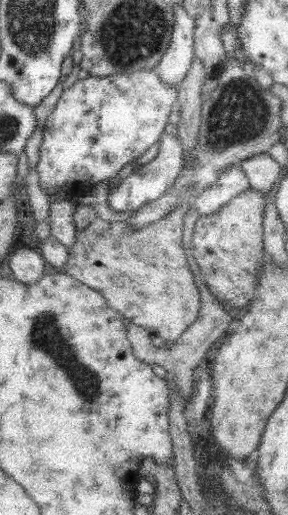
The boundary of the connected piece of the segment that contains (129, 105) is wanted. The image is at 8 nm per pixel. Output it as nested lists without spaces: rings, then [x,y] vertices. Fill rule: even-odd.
[[[155,69],[139,70],[130,74],[111,74],[105,77],[91,76],[84,79],[72,77],[62,91],[52,113],[44,122],[42,145],[39,150],[39,184],[50,194],[66,189],[78,198],[92,190],[97,182],[112,180],[128,162],[141,157],[150,146],[161,139],[169,116],[177,106],[178,91],[175,86],[162,82]]]

